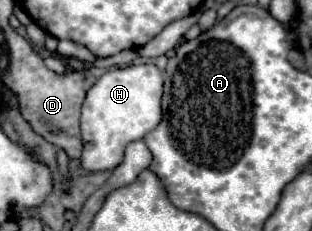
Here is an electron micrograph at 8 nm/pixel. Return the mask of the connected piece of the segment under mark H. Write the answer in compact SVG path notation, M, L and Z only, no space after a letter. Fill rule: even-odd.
M131 65L123 69L113 69L101 75L93 89L85 95L81 107L81 135L83 135L83 157L81 167L85 171L111 171L123 161L125 145L137 139L143 139L149 131L153 131L161 121L161 95L163 95L163 73L155 65Z

